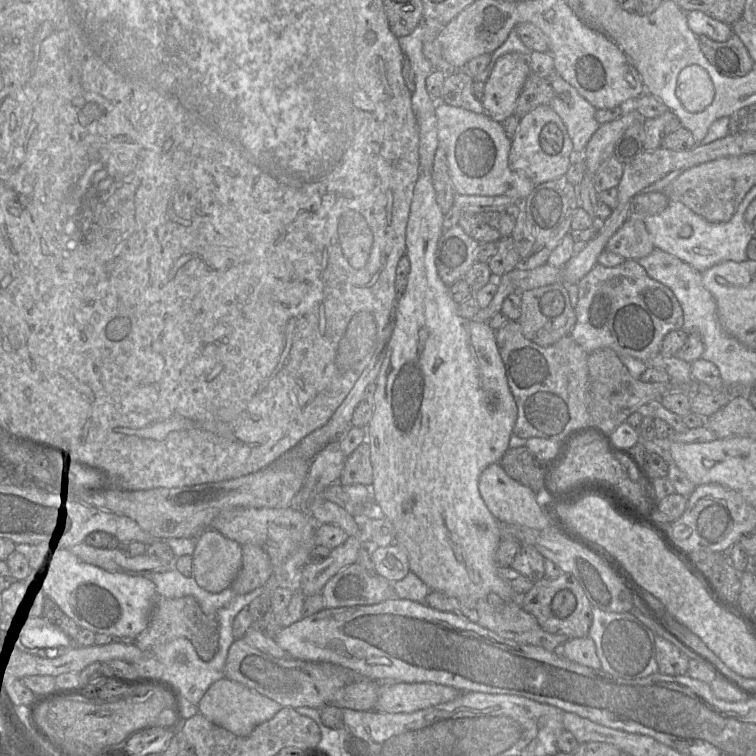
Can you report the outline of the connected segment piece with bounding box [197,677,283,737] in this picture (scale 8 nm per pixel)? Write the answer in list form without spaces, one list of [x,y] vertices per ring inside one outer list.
[[[226,677],[214,682],[198,703],[198,711],[214,724],[246,737],[259,724],[270,720],[283,706],[241,683]]]

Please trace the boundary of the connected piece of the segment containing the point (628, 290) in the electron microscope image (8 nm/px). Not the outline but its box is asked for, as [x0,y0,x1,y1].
[570,259,683,362]

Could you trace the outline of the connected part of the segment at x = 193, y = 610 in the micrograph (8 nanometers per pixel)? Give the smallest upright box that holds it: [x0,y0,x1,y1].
[136,596,219,661]

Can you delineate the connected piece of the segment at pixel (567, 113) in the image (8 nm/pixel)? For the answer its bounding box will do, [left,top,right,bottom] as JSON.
[548,72,600,154]

